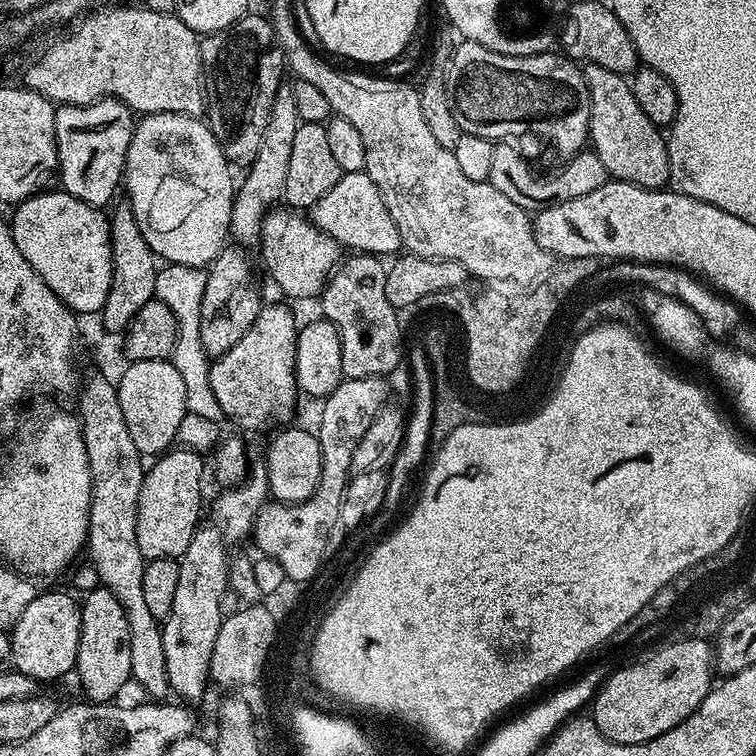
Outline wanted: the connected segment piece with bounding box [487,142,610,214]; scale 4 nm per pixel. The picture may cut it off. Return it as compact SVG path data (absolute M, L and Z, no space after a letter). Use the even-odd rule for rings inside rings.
M512 142L494 143L494 155L488 183L494 186L494 190L506 194L514 206L523 208L529 214L535 214L546 210L550 206L558 206L562 202L570 202L570 198L582 198L582 194L590 194L593 190L598 190L598 186L605 184L608 179L606 166L596 157L596 153L585 150L573 156L571 160L563 165L561 172L556 172L553 176L539 176L526 161L520 157L520 152Z

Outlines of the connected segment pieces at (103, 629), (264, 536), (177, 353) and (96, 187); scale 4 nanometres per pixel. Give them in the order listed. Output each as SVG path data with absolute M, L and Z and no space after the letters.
M97 586L83 597L80 604L80 637L78 638L78 654L76 655L75 675L80 675L80 684L89 701L94 704L106 704L117 699L116 696L124 688L124 683L132 680L130 666L130 622L126 622L126 610L122 610L122 602L114 596L110 589Z
M383 376L353 380L345 378L329 396L323 397L324 409L320 412L318 435L321 441L326 442L326 447L322 454L322 478L318 482L318 490L314 490L311 498L301 504L264 504L256 515L250 533L251 539L256 539L263 555L274 558L274 562L281 564L289 581L309 582L325 563L324 551L328 548L328 539L340 524L342 498L352 472L350 458L354 458L354 450L358 450L362 434L370 430L370 422L374 422L378 410L389 403L388 382Z
M165 263L156 273L154 290L155 299L162 301L174 314L178 322L178 338L175 340L174 350L170 357L173 366L186 383L186 400L189 412L221 423L225 417L224 411L218 403L218 398L210 389L209 370L211 359L202 346L202 294L206 291L207 271L194 266Z
M105 98L95 100L93 104L59 105L54 118L59 187L95 208L103 209L108 203L111 205L112 195L116 188L118 192L124 178L133 127L134 113L121 100Z

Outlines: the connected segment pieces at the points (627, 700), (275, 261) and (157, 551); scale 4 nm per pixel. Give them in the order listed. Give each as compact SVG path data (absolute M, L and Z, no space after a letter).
M691 639L676 640L637 664L613 671L600 685L590 715L606 738L619 744L645 744L695 712L714 687L714 648L707 640Z
M287 206L273 207L264 217L258 251L269 278L289 296L289 301L319 297L342 260L342 245L337 240L316 227L307 215L297 214Z
M176 446L163 453L163 455L161 455L159 459L153 463L157 464L154 465L153 468L149 467L147 471L145 471L144 481L142 482L142 490L138 494L138 526L136 527L138 530L138 550L142 550L145 561L176 560L182 553L184 553L186 546L190 546L190 538L194 538L197 528L199 528L202 523L202 512L200 516L200 479L204 476L204 460L205 457L201 455L201 453L193 452L189 448Z

